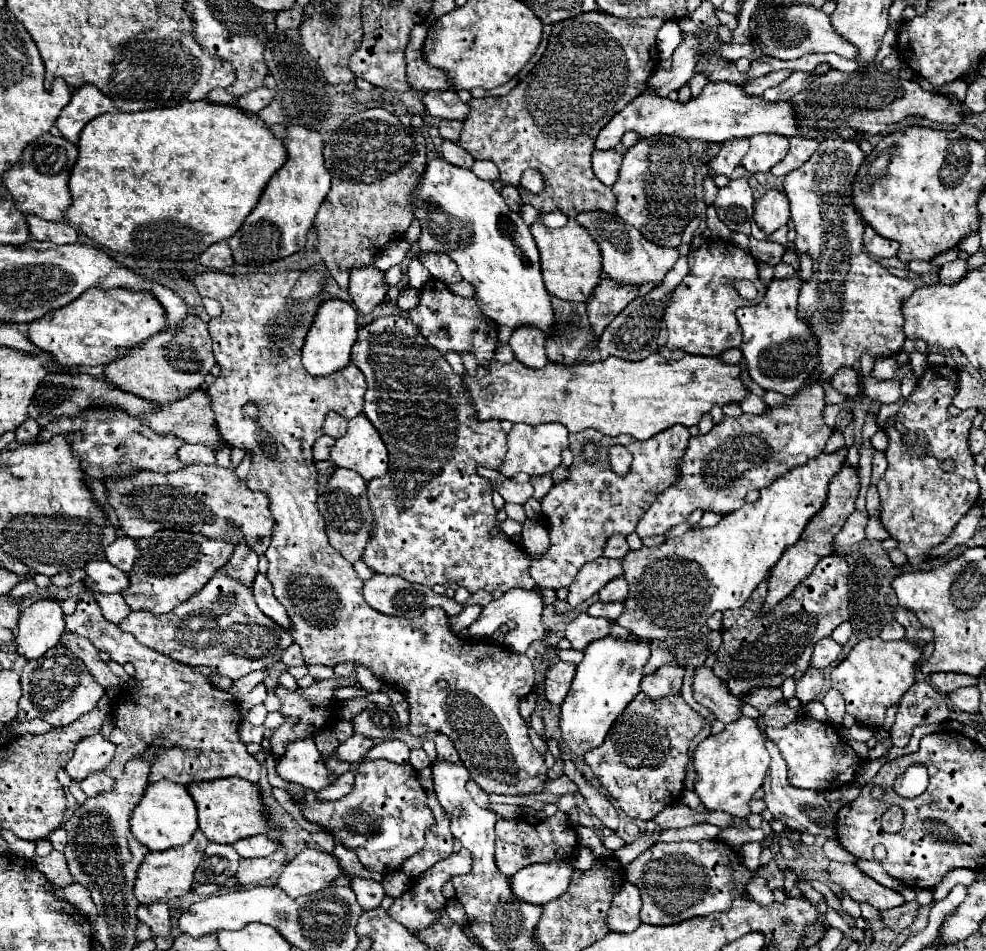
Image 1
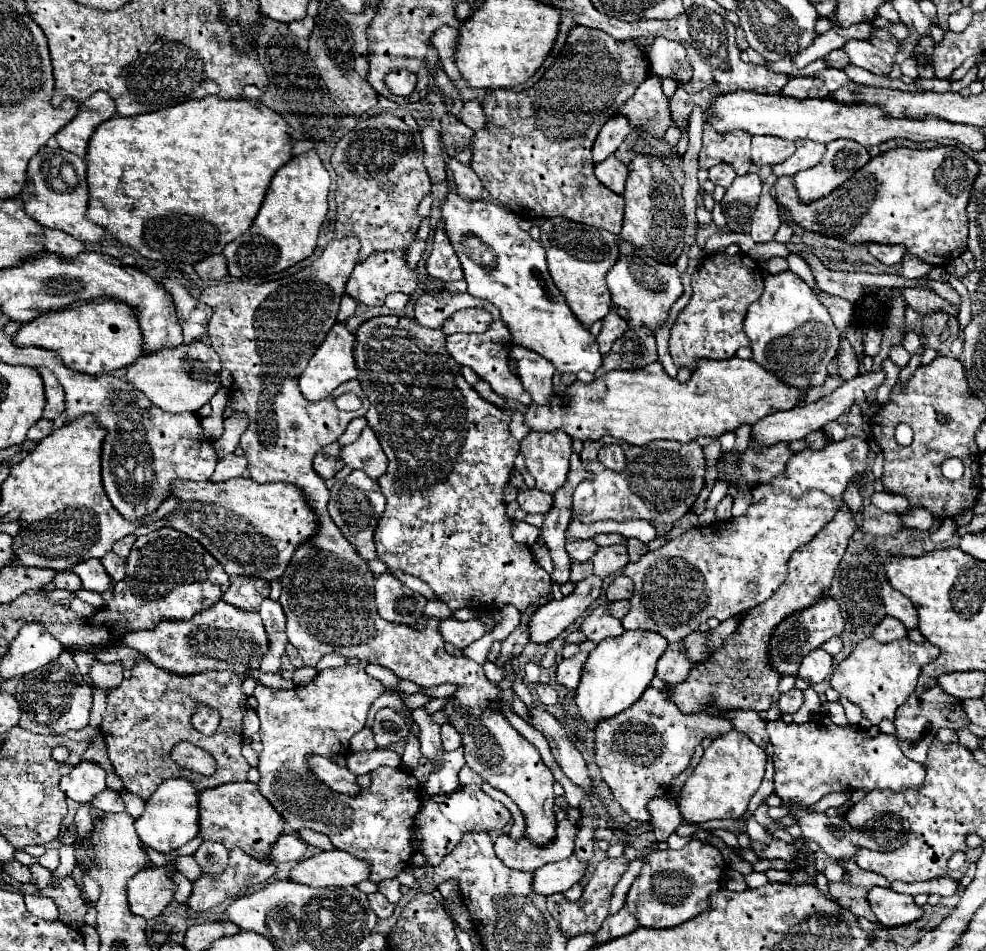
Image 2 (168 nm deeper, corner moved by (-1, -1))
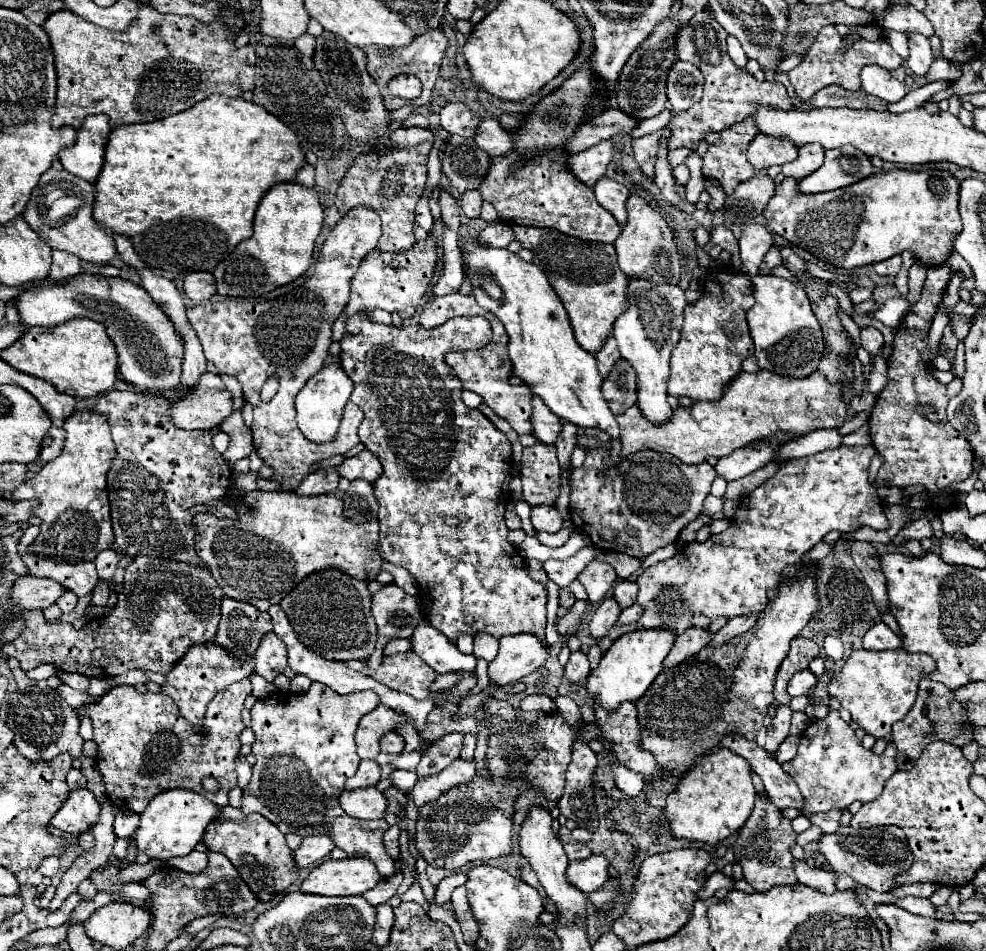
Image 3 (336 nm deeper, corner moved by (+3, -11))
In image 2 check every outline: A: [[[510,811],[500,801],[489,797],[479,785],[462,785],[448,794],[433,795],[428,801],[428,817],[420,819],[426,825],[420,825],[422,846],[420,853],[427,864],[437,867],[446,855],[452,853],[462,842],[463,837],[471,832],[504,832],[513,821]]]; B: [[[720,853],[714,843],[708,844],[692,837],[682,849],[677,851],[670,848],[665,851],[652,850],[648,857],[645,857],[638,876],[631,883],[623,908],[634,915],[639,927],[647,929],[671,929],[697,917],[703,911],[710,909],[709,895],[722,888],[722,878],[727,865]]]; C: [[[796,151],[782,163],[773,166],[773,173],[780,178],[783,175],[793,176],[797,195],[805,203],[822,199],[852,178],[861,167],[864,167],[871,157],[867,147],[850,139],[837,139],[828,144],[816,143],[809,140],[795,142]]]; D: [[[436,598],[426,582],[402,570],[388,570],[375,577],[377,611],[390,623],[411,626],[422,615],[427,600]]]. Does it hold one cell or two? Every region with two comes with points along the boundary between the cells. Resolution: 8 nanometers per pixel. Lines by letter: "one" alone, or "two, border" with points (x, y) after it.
A: one
B: one
C: two, border (827, 144), (821, 159), (816, 164), (810, 168), (799, 170), (793, 176)
D: two, border (387, 573), (389, 572), (414, 591), (419, 592), (426, 600)

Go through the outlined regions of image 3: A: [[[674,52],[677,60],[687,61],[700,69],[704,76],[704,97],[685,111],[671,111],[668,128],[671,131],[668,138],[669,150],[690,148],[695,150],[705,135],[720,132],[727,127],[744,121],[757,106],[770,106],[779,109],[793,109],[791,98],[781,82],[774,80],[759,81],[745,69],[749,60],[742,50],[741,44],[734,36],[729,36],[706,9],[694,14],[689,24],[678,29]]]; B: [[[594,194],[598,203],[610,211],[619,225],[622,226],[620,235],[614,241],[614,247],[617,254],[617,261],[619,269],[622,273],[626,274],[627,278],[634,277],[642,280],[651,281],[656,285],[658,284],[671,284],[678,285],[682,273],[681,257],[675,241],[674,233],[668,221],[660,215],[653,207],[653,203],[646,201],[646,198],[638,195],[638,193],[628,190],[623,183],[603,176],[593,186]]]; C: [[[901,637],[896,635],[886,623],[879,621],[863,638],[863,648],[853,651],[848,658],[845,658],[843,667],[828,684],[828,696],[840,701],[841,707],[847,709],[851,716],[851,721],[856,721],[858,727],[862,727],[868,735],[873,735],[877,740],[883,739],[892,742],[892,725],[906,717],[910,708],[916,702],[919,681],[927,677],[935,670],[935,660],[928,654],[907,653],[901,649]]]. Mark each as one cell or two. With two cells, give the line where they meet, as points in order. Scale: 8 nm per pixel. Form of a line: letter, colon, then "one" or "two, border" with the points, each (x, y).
A: two, border (728, 35), (725, 38), (727, 54), (738, 66), (745, 69)
B: two, border (631, 192), (624, 203), (626, 220), (623, 226)
C: two, border (863, 648), (872, 650), (900, 648)

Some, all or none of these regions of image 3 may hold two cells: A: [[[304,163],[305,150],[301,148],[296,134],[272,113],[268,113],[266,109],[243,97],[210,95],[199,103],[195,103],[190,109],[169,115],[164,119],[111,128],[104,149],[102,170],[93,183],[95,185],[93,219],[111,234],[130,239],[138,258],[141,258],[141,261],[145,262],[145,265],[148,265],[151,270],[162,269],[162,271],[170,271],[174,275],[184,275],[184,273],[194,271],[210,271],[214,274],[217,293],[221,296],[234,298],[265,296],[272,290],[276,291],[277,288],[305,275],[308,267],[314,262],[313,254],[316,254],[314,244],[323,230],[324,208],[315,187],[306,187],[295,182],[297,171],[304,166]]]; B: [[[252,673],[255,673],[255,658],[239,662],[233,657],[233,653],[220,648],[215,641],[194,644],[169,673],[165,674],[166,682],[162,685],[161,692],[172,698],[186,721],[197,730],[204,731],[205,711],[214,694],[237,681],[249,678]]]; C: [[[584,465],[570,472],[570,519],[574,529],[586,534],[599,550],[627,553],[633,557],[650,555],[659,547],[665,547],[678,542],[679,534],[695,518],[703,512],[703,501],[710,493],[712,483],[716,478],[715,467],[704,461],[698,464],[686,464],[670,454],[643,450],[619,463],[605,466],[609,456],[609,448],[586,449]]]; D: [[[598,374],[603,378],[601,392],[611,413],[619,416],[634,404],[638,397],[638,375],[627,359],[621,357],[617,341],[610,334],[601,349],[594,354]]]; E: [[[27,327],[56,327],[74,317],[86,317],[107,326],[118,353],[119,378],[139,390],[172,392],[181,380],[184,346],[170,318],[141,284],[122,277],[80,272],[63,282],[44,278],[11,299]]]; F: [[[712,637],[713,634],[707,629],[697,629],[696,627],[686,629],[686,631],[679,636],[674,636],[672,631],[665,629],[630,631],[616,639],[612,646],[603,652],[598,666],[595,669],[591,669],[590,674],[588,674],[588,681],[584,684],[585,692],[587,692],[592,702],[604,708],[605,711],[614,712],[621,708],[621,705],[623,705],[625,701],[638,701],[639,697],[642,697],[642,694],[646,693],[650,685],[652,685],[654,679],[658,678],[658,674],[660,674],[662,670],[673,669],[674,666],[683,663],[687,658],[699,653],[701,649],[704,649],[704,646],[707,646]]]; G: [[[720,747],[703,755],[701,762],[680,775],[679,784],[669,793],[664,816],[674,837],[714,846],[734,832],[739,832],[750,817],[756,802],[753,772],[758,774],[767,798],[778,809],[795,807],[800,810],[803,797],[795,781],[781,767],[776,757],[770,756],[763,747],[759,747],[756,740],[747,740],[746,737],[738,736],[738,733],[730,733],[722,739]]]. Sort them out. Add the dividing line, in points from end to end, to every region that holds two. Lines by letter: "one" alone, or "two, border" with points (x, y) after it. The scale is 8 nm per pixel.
A: two, border (294, 181), (276, 182), (261, 197), (254, 211), (252, 233), (213, 271)
B: one
C: one
D: two, border (620, 356), (611, 368), (603, 378)
E: one
F: two, border (676, 636), (671, 648), (662, 661), (661, 667), (663, 669)
G: two, border (721, 747), (724, 746), (739, 754), (753, 771)

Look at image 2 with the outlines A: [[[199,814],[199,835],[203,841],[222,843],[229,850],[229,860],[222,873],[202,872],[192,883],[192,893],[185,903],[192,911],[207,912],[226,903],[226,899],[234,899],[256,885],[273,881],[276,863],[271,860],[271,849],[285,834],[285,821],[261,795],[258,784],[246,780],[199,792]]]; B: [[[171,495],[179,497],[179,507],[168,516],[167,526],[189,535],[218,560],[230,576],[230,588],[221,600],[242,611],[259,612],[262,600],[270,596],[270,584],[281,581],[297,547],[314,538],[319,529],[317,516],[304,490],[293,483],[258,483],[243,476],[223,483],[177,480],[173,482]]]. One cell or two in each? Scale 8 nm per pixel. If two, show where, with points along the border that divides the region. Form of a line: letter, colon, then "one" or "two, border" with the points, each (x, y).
A: two, border (228, 849), (237, 846), (253, 858), (271, 861)
B: two, border (230, 578), (233, 575), (257, 577), (269, 584)

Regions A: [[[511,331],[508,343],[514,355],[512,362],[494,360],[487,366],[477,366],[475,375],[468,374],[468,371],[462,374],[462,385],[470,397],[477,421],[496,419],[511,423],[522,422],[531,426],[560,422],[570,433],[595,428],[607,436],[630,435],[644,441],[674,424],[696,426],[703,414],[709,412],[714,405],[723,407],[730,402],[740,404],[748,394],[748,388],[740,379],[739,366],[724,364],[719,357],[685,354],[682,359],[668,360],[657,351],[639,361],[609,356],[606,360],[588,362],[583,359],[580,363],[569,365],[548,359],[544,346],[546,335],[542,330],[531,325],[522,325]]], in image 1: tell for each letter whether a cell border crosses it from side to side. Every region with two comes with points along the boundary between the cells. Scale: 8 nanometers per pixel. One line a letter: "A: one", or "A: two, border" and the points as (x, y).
A: two, border (514, 359), (531, 367), (542, 367), (548, 359)

